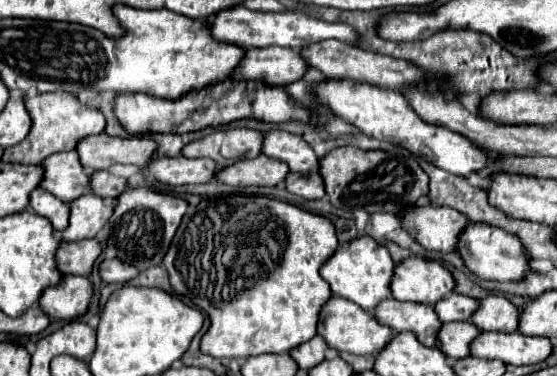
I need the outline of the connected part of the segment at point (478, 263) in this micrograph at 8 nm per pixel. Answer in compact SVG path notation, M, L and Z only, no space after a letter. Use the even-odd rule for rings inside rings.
M467 222L465 230L459 236L457 252L463 258L465 266L481 280L497 280L497 282L521 280L529 272L529 256L525 254L525 248L521 246L519 238L491 224Z

